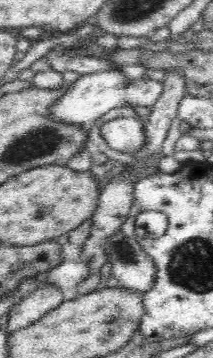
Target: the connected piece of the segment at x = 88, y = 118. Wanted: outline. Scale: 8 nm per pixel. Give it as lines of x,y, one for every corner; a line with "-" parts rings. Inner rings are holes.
119,68
112,70
100,70
90,74
80,75
76,82
68,85
62,96
49,106
49,115
56,122
69,122
82,126
95,121
112,108
124,106
146,106
152,108
161,97
163,83
143,76
129,81

